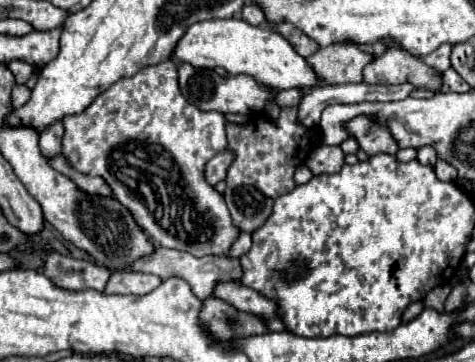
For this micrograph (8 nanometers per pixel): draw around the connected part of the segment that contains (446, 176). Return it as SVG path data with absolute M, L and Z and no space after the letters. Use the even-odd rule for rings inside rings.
M439 159L435 163L435 173L441 181L455 181L457 179L457 169L453 165L449 165L447 161L443 161L443 159Z

